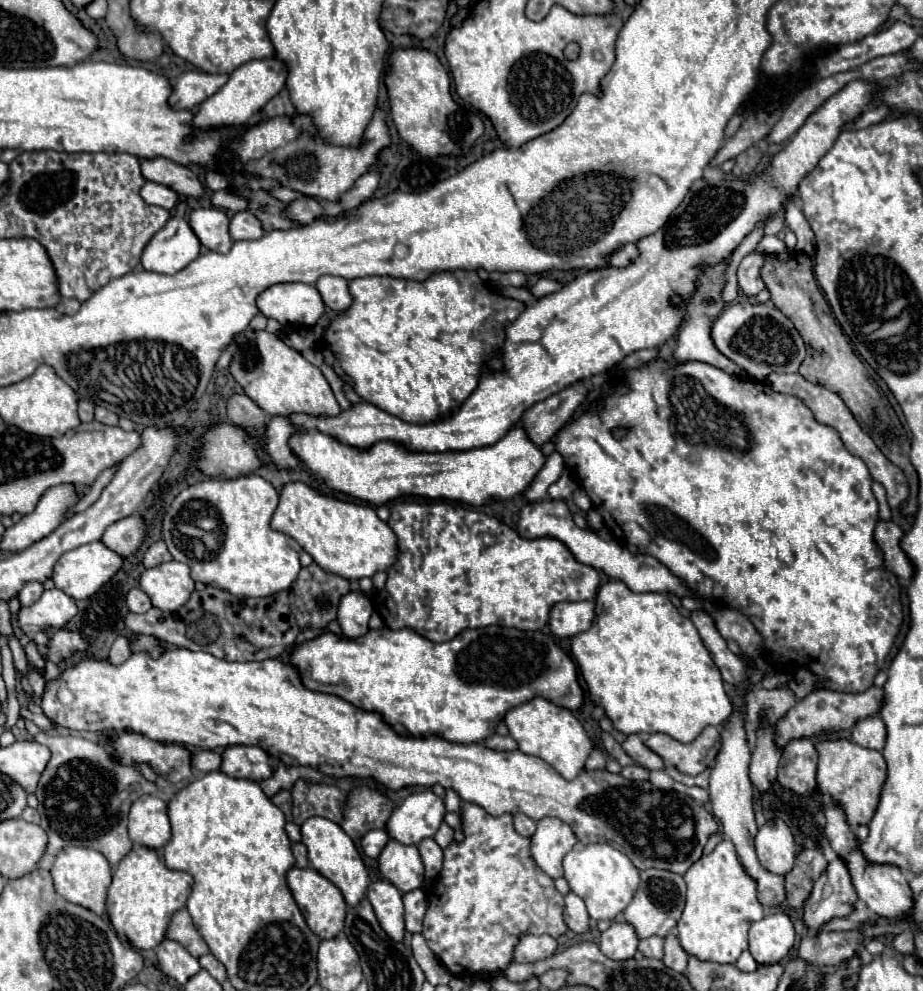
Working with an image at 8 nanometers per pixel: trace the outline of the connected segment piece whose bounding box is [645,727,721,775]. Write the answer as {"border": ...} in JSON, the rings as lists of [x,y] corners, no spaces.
{"border":[[[705,727],[693,743],[681,743],[665,733],[653,733],[645,745],[655,751],[665,765],[673,765],[685,775],[699,775],[713,765],[721,751],[721,733],[717,727]]]}

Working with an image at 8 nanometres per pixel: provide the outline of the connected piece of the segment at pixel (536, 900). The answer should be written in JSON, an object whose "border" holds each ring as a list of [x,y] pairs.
{"border":[[[463,803],[461,823],[465,839],[451,841],[443,849],[443,869],[421,935],[451,975],[491,975],[511,963],[519,935],[549,933],[559,937],[567,931],[561,915],[563,901],[553,887],[553,879],[535,865],[529,839],[515,833],[509,813],[493,817],[479,805]]]}

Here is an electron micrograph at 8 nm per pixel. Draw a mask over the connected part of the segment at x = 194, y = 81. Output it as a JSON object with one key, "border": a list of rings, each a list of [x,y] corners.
{"border":[[[187,71],[173,85],[173,95],[169,97],[169,105],[173,109],[193,109],[209,99],[217,89],[225,85],[229,79],[227,73],[205,73],[205,71]]]}

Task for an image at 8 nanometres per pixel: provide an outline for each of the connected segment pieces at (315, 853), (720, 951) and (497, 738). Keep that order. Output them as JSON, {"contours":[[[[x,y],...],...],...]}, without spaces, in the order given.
{"contours":[[[[309,817],[301,825],[301,835],[303,835],[303,843],[309,851],[311,867],[317,869],[323,877],[327,877],[331,883],[335,883],[341,889],[345,903],[349,907],[357,907],[367,897],[369,875],[367,875],[367,869],[361,861],[361,855],[355,849],[349,835],[337,823],[325,819],[325,817]]],[[[721,841],[711,855],[703,855],[697,863],[689,867],[689,871],[683,875],[687,883],[687,903],[683,909],[683,915],[677,923],[679,941],[687,955],[693,955],[701,961],[713,961],[713,963],[735,963],[739,955],[747,949],[747,929],[753,921],[759,921],[765,917],[763,905],[757,901],[757,889],[755,881],[745,873],[741,867],[735,847],[731,841]]],[[[493,733],[491,737],[487,737],[485,745],[489,749],[497,749],[497,751],[513,751],[513,749],[517,749],[517,741],[511,735],[503,737],[503,735],[497,735],[497,733]]]]}

